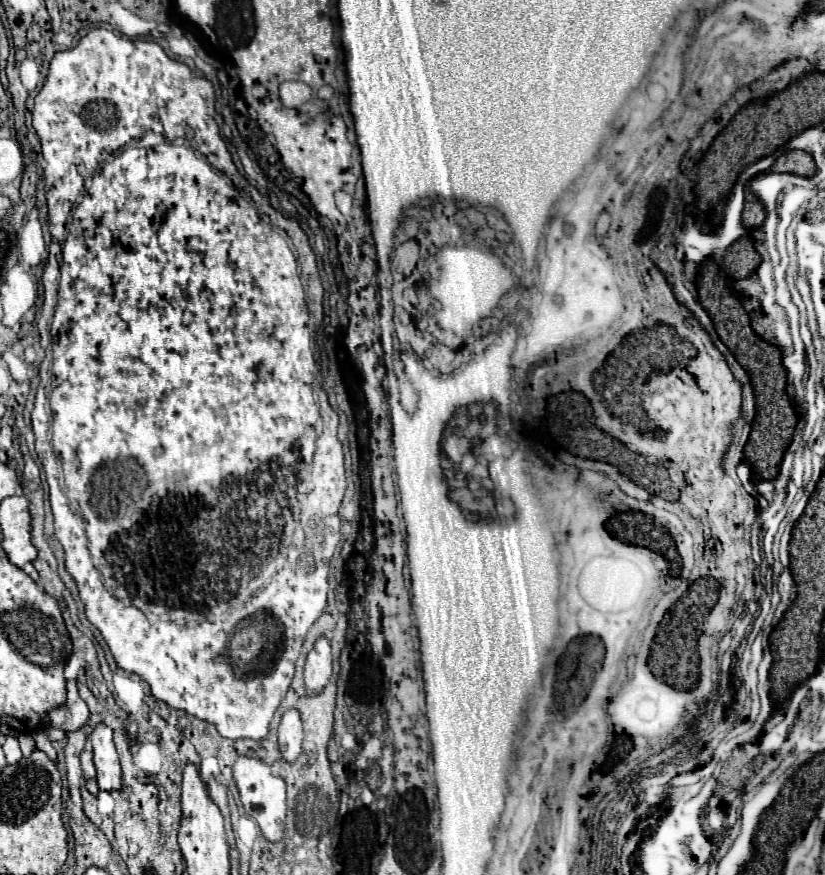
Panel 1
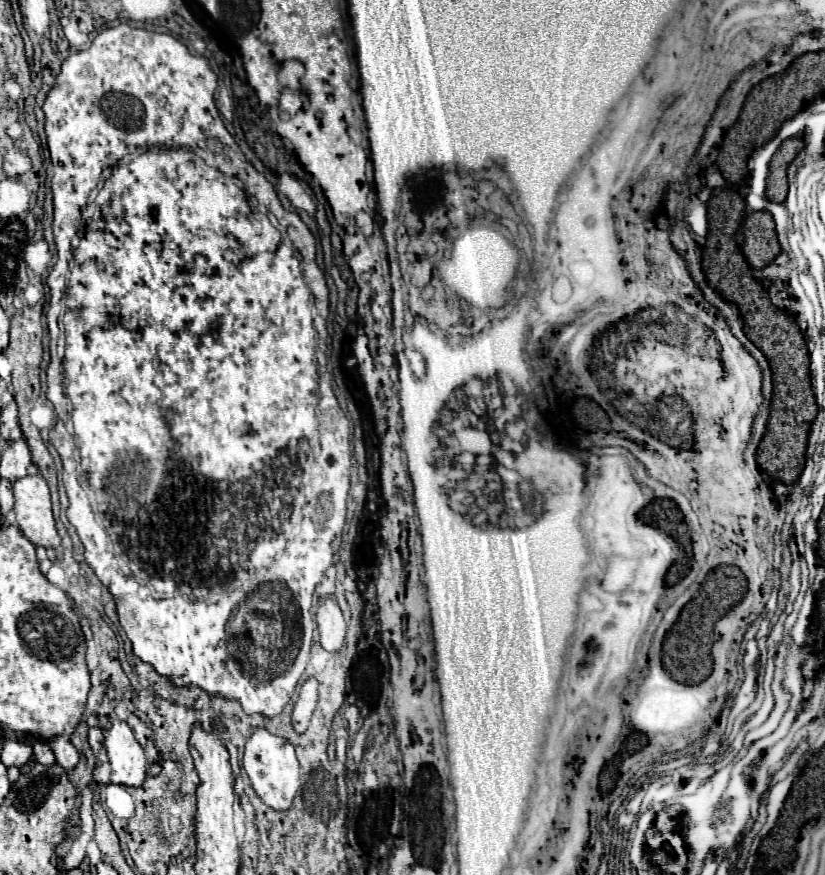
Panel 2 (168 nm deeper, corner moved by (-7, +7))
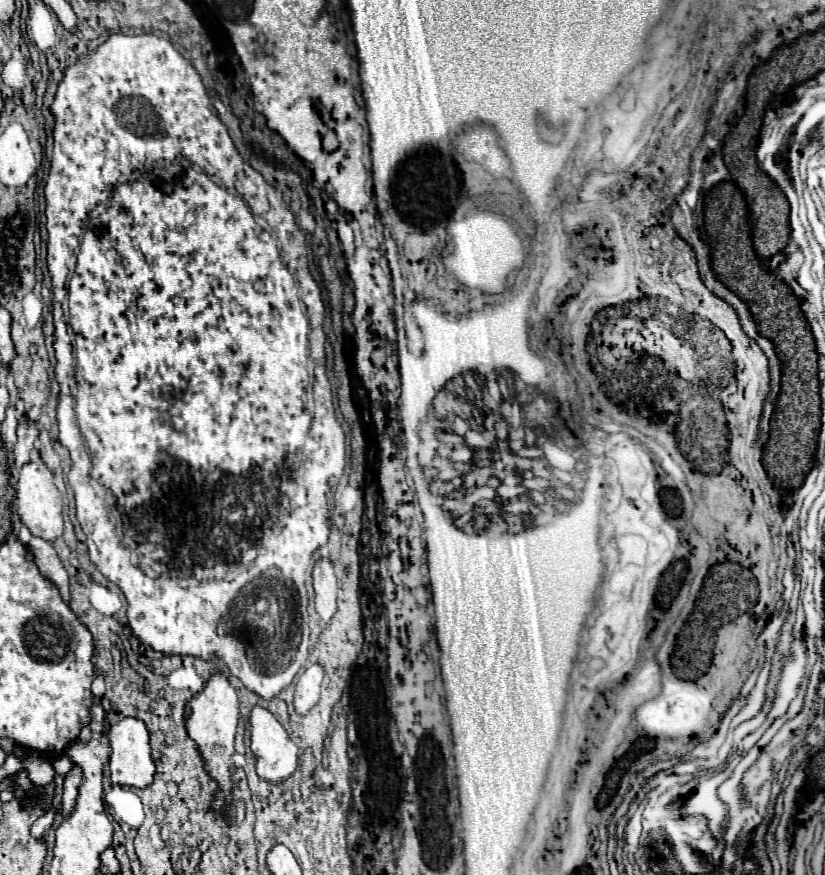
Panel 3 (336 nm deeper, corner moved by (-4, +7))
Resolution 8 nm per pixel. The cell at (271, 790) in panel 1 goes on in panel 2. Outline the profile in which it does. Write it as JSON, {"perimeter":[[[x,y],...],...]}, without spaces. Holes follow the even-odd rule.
{"perimeter":[[[256,727],[252,737],[246,743],[242,767],[248,773],[254,791],[260,795],[260,799],[266,805],[278,811],[284,811],[292,805],[292,799],[300,787],[300,767],[298,767],[298,759],[294,753],[294,745],[288,739],[272,735],[264,727]]]}

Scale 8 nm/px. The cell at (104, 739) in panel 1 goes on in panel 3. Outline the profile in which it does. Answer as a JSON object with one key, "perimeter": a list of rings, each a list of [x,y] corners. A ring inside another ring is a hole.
{"perimeter":[[[127,717],[111,725],[109,729],[109,743],[111,743],[111,783],[127,785],[127,787],[147,787],[153,781],[155,765],[151,759],[149,747],[149,733],[143,721]]]}

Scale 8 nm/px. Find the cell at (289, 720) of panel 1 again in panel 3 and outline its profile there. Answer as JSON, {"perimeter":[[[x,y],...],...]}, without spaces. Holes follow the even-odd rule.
{"perimeter":[[[311,665],[303,671],[295,685],[295,713],[297,715],[307,715],[309,709],[319,701],[319,687],[323,679],[323,669],[319,665]]]}

